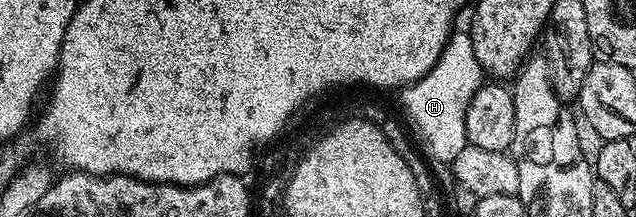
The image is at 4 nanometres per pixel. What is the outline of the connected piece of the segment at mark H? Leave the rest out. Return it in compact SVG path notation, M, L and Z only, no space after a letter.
M457 30L452 33L438 63L430 72L414 85L402 89L401 104L412 126L410 129L430 161L450 164L461 149L469 144L465 132L465 112L468 111L469 102L483 85L484 78L484 72L477 63L470 33Z

